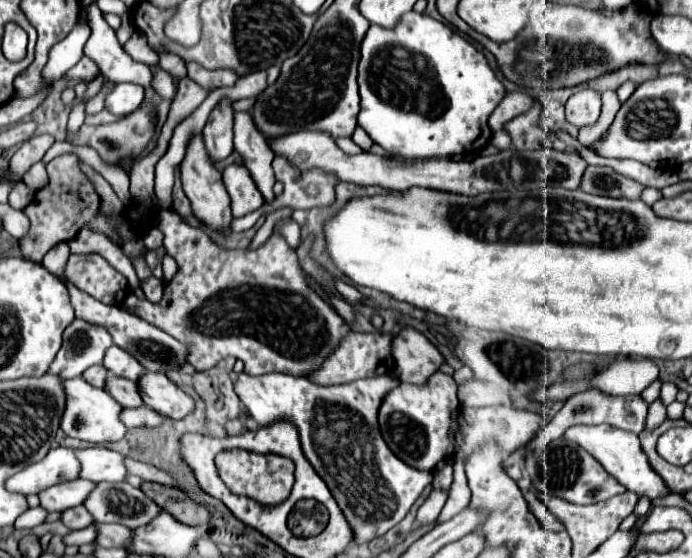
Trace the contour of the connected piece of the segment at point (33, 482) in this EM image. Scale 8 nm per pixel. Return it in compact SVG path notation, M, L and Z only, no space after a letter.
M59 446L49 450L49 454L37 462L31 464L31 468L25 468L23 472L17 472L7 480L7 490L19 492L19 494L39 494L41 490L69 482L79 478L81 462L75 456L75 448Z

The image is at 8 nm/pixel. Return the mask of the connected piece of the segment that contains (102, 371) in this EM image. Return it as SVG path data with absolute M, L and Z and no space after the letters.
M95 366L95 368L89 368L85 374L83 374L83 378L89 382L89 384L95 384L95 386L99 386L99 388L105 388L105 384L107 384L107 368L105 366Z

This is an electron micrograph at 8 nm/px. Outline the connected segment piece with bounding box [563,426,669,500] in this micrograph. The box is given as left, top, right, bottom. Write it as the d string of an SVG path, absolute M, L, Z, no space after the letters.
M571 426L571 428L567 428L567 432L563 436L567 440L579 444L581 448L585 448L627 490L633 490L639 496L649 496L651 500L669 492L665 488L663 480L659 480L655 470L647 464L647 456L639 448L639 438L635 434L623 432L619 428L611 428L611 426Z

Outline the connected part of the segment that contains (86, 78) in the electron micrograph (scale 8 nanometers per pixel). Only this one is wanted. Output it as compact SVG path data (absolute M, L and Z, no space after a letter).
M83 55L80 61L65 74L64 79L70 81L83 80L83 82L91 82L97 74L99 74L97 64Z

